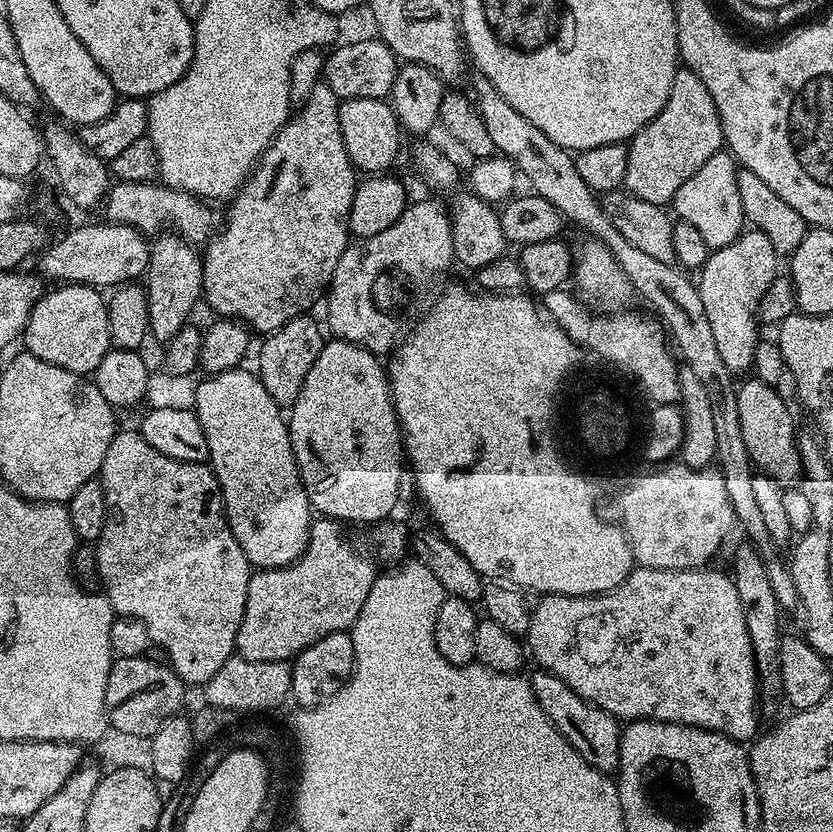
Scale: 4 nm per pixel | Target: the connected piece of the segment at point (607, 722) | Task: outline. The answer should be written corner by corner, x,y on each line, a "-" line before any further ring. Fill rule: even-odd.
536,670
533,676
530,676
530,683
534,690
534,698
538,698
538,706
548,715
548,721
594,766
594,770
605,774
612,774
620,766
620,733
622,724
619,719
612,716
604,709
597,708
595,704
581,698
562,678
543,670

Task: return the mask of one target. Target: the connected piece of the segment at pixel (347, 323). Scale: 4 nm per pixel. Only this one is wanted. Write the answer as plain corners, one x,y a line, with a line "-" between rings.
436,200
409,203
400,215
400,220
394,222
394,226
386,226
382,234
349,243
342,258
338,258
338,270
334,270
332,283
326,289
327,331
337,340
349,340
350,343
368,348
377,354
388,351
391,353
404,339
417,317
425,311
440,272
453,267
453,264
452,222
446,208

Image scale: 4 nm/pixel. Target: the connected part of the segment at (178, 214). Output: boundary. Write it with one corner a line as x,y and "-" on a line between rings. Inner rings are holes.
160,182
150,184
113,183
109,187
102,209
109,221
114,224
125,224
135,228
141,234
160,234
170,226
171,231
187,240
193,246
207,245
218,224
218,216
211,212
209,205
201,197
191,196
188,192
178,192
175,188
-
168,224
168,225
164,225
-
213,227
213,228
212,228

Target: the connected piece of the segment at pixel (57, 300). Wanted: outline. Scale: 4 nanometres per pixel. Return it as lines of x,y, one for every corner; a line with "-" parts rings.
64,284
53,288
56,289
45,291
33,306
28,325
22,333
23,347
30,355
42,358
42,362
62,366
62,370
95,373
98,362
102,362
112,343
105,297
87,284

